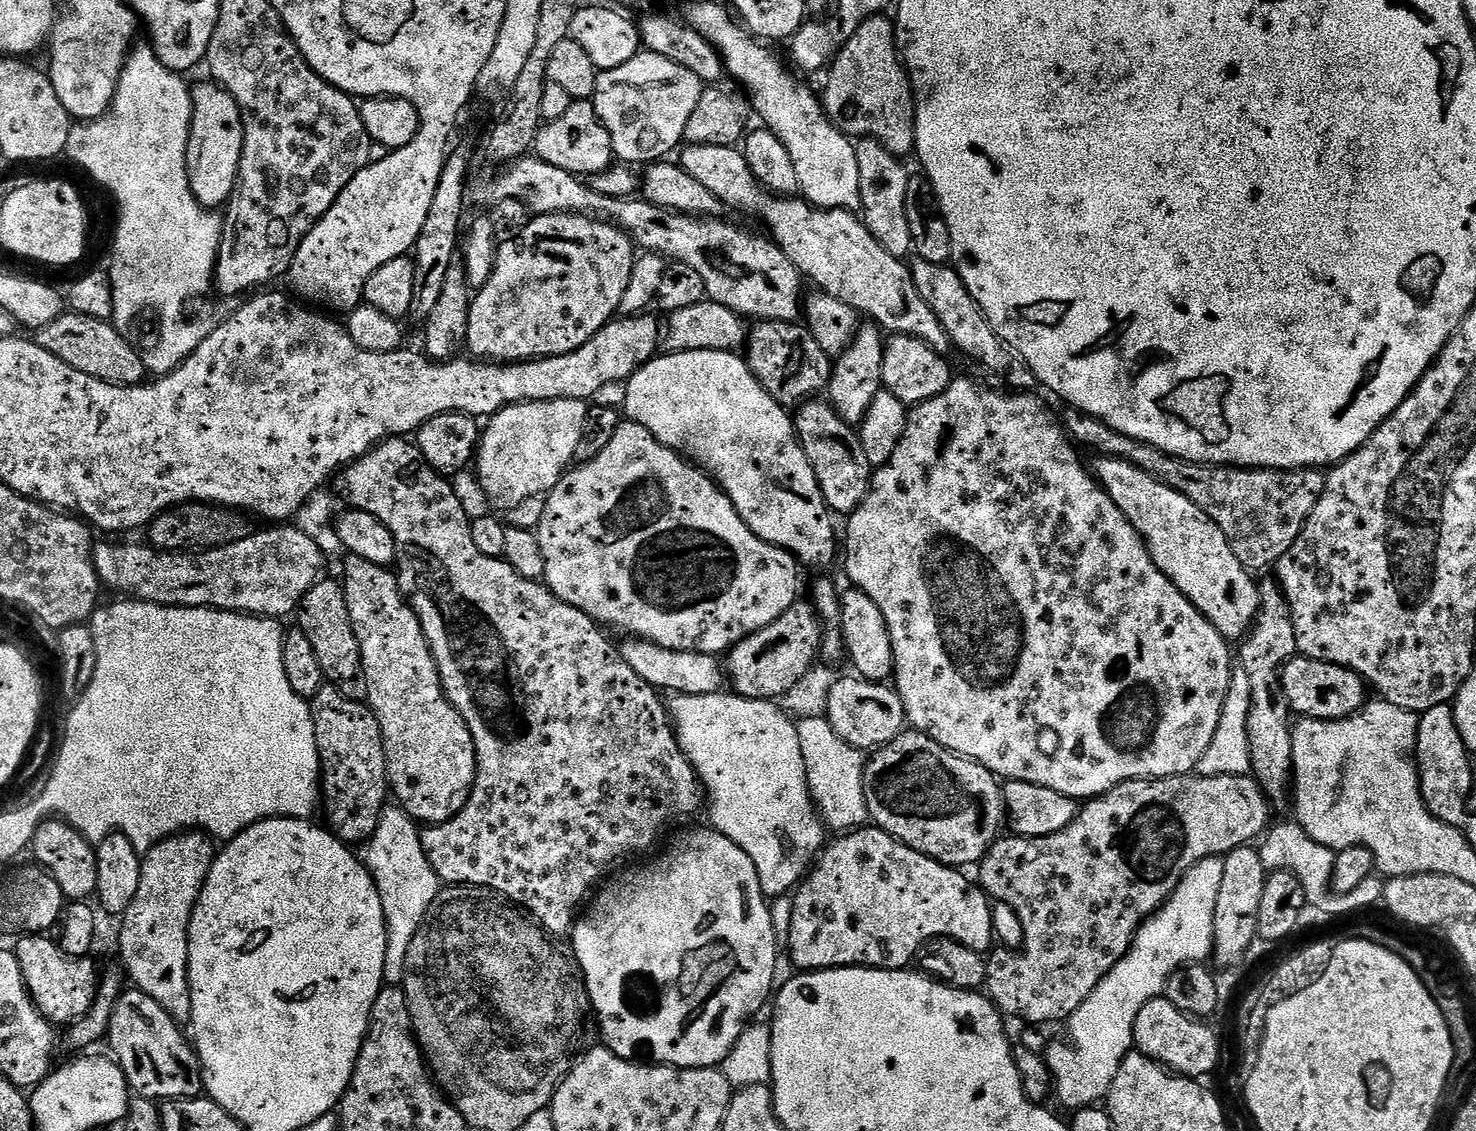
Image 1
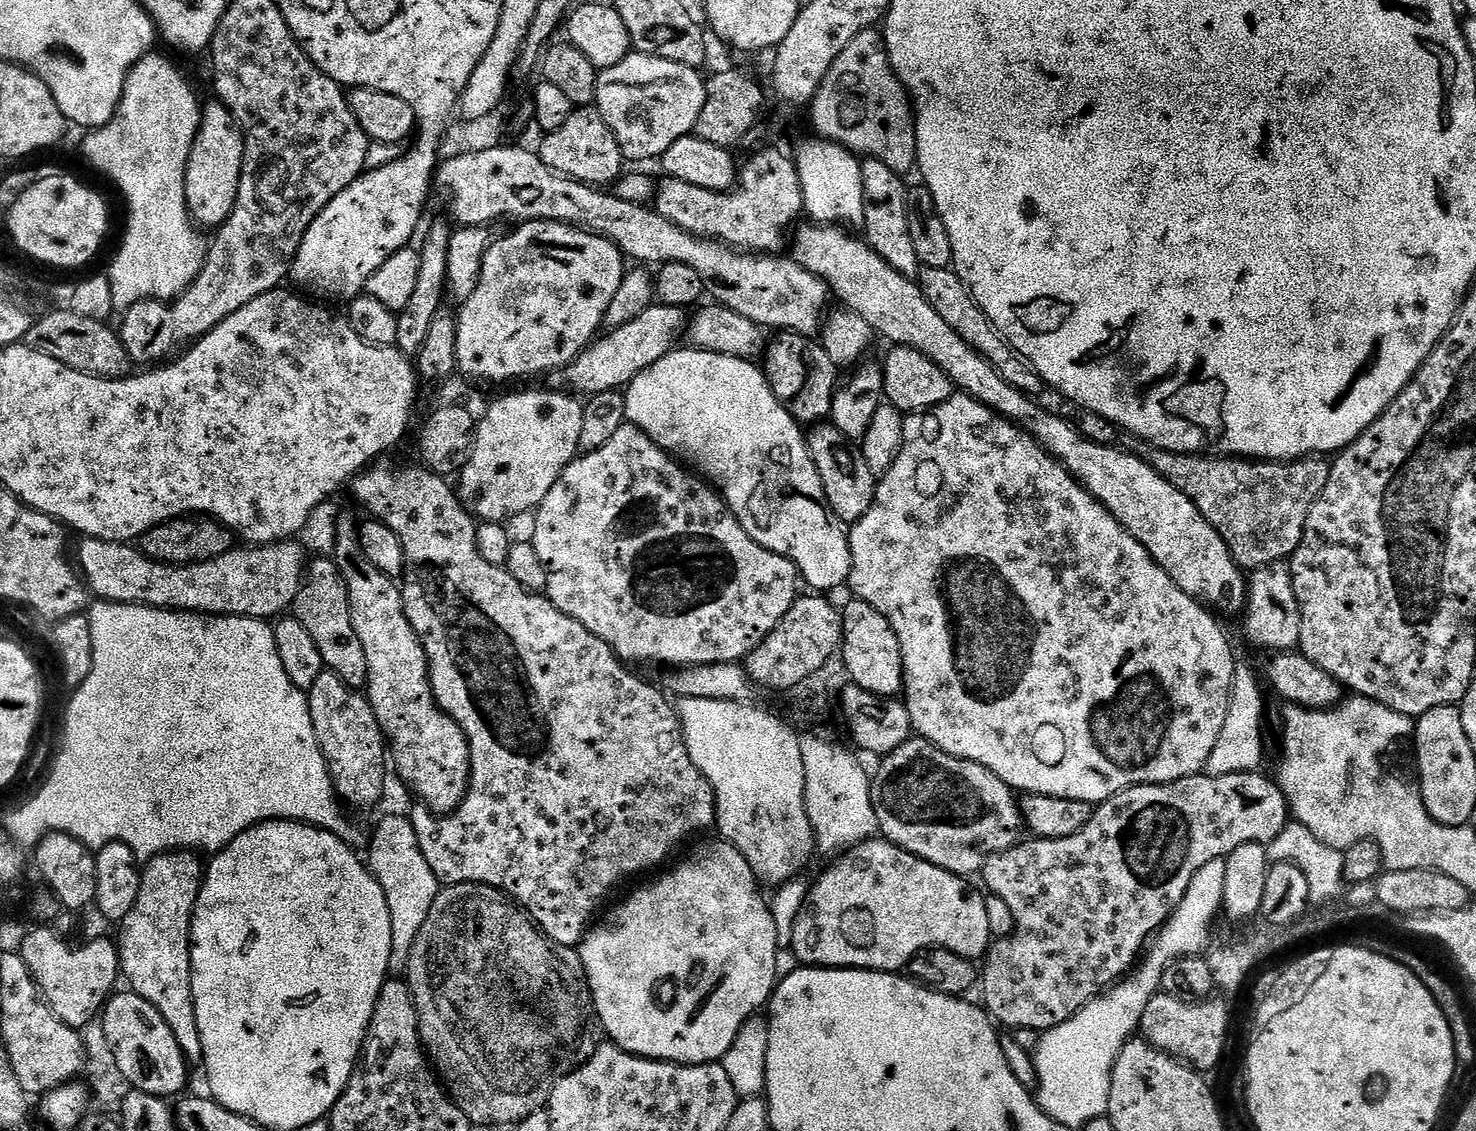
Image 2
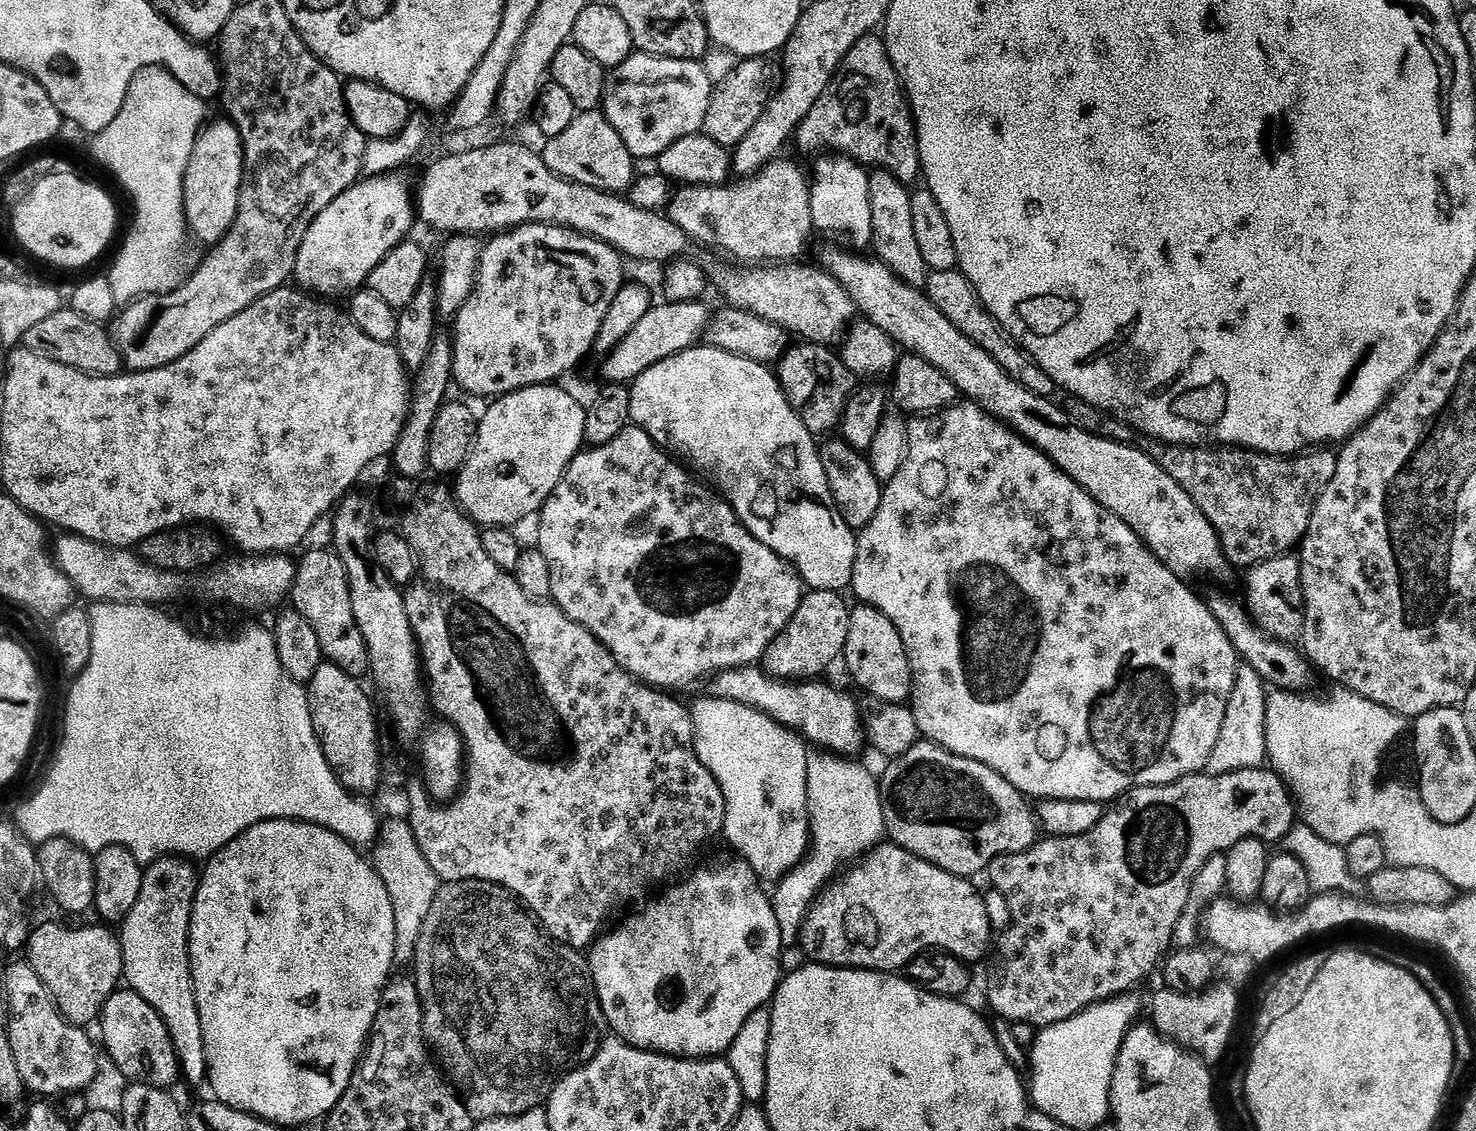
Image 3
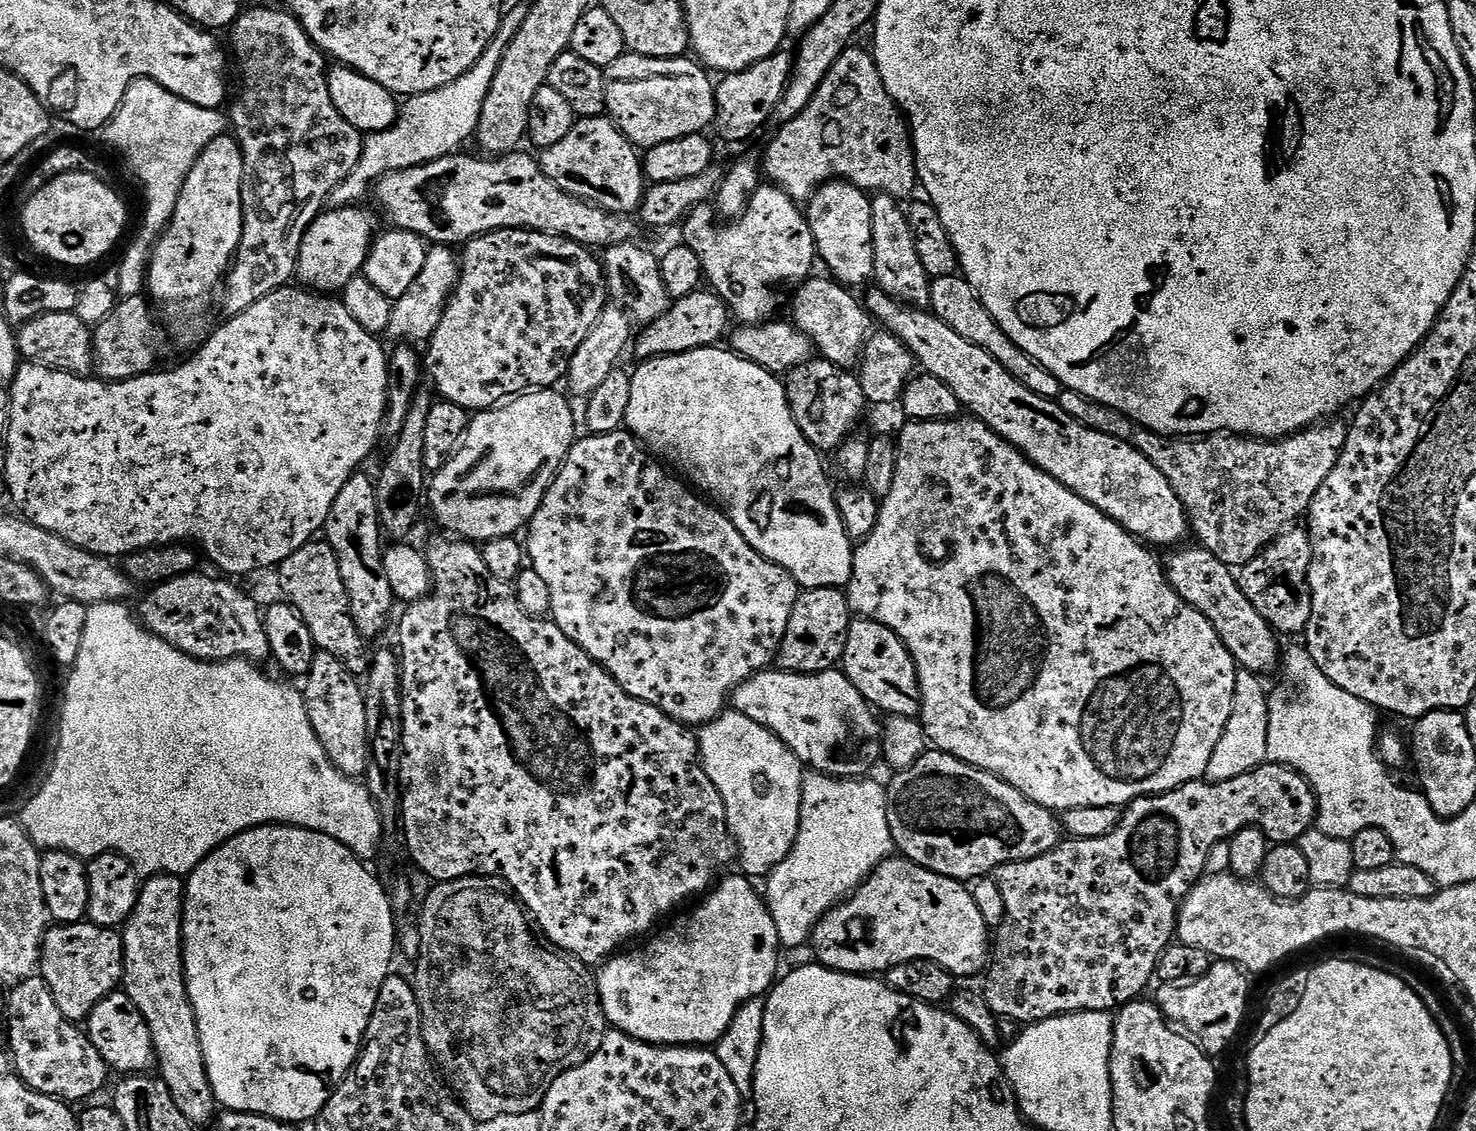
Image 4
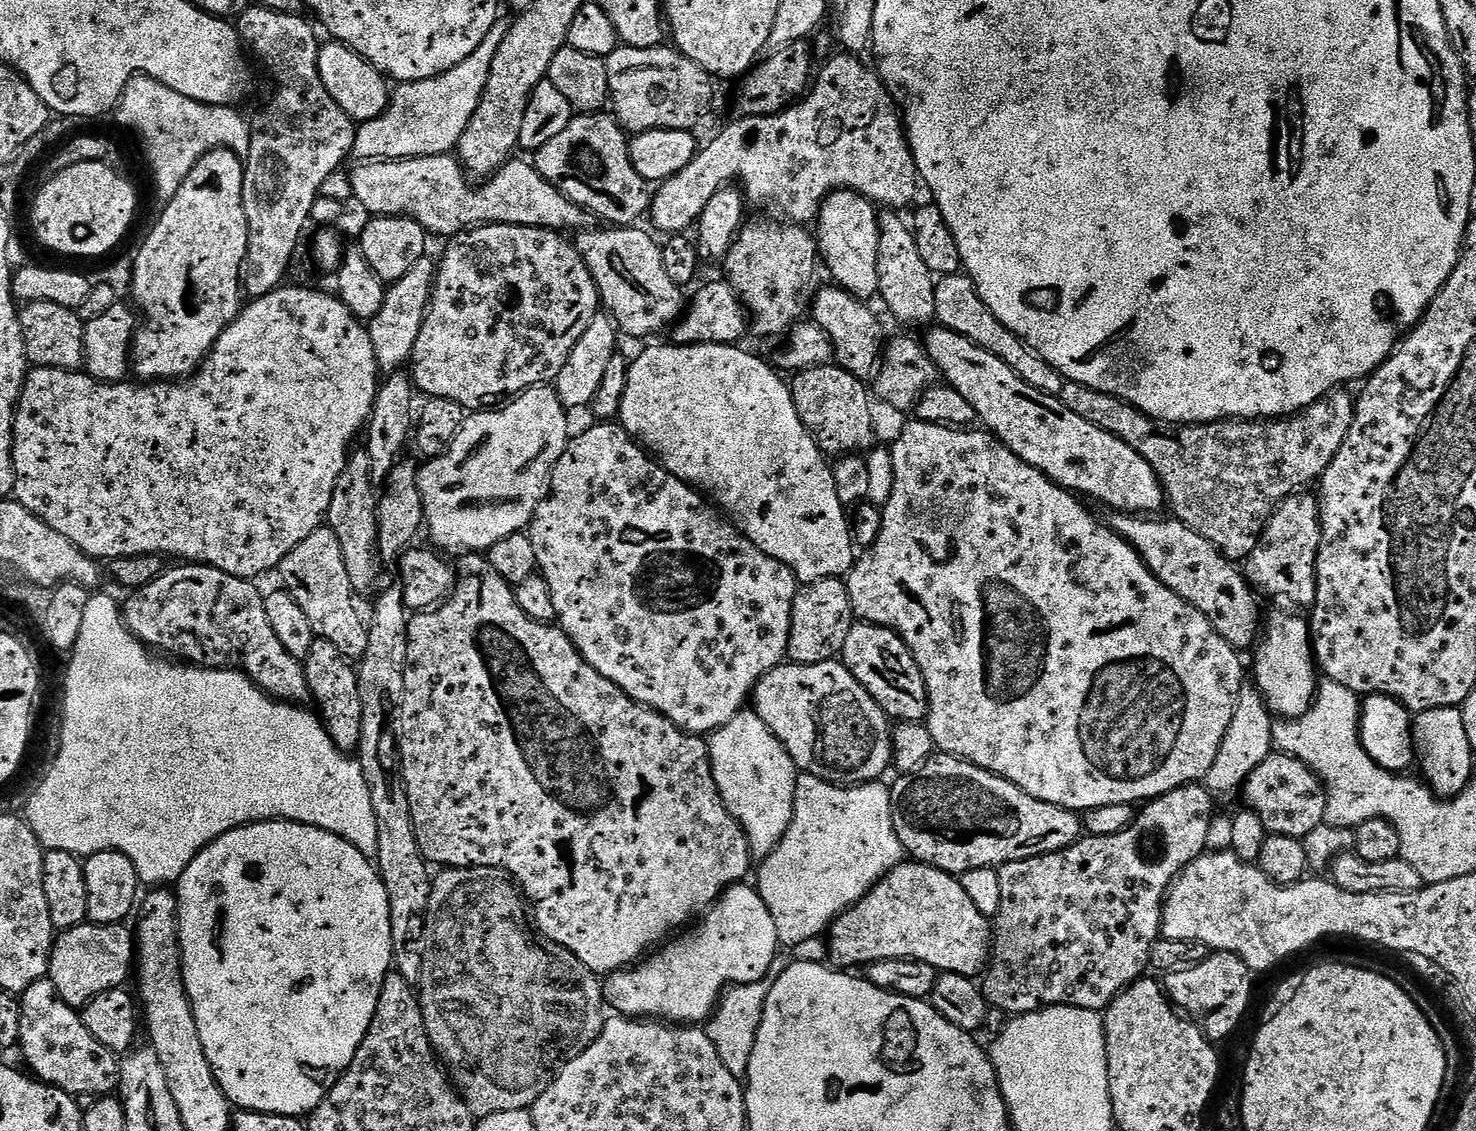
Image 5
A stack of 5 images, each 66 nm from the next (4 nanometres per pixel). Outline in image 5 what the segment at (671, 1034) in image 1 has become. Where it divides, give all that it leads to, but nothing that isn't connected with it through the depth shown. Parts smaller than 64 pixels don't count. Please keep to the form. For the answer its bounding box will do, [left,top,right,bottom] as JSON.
[602,883,781,1026]

